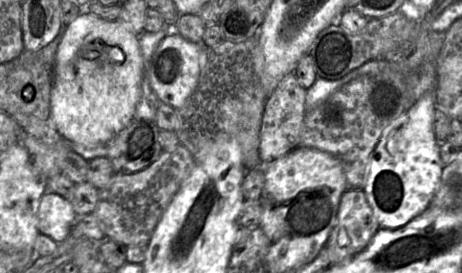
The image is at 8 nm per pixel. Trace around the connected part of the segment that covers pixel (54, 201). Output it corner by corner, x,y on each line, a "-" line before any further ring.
46,192
38,208
38,230
57,243
64,241
71,233
77,214
71,202
64,197

